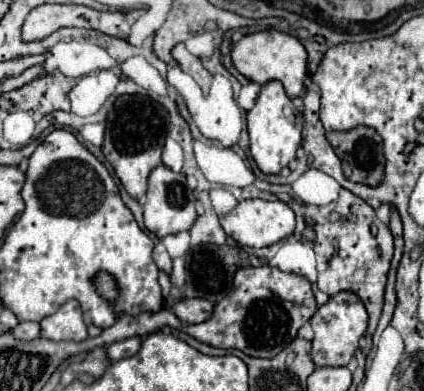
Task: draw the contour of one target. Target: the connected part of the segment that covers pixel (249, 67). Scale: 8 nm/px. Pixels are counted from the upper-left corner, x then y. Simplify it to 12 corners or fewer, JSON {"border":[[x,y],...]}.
{"border":[[276,29],[230,45],[234,67],[260,85],[304,93],[306,49]]}

